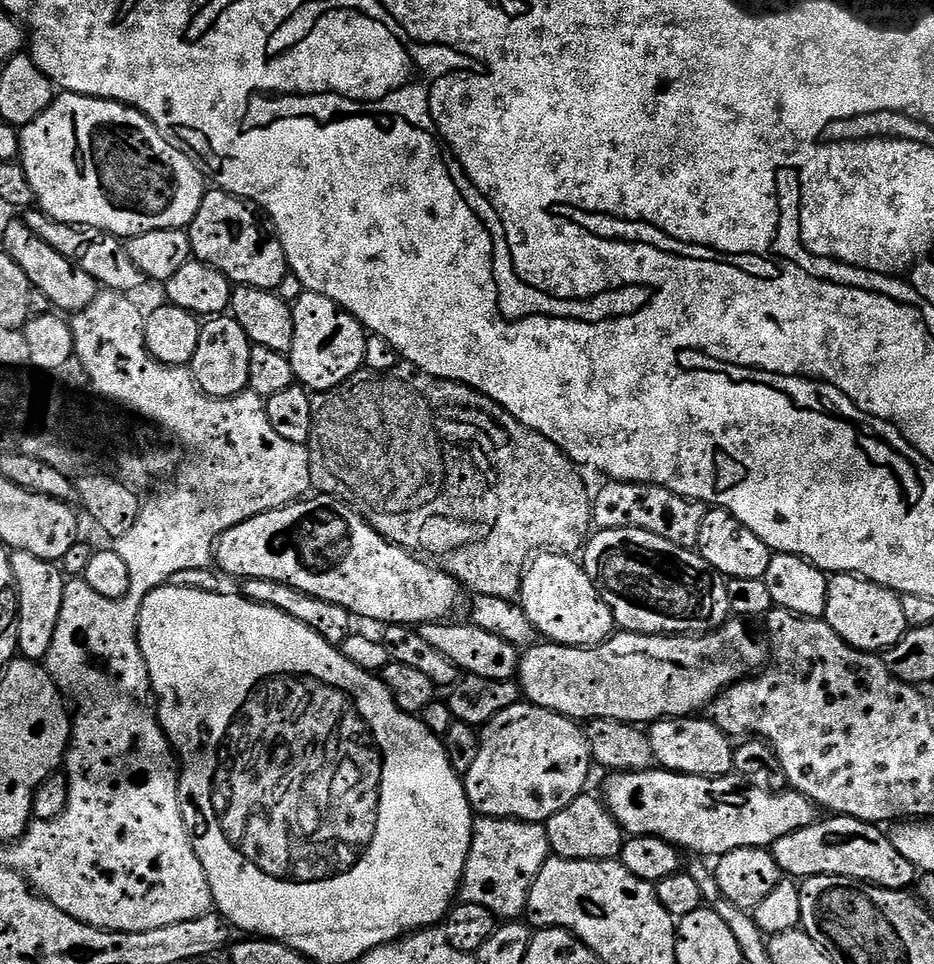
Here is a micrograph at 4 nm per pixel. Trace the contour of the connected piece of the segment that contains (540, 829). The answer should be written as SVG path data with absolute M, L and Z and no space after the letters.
M480 818L472 826L472 845L466 858L464 876L460 880L459 899L466 904L486 906L504 922L516 922L527 913L530 886L534 886L534 878L542 870L542 866L550 859L548 846L548 830L543 823L528 824L525 820L494 820Z

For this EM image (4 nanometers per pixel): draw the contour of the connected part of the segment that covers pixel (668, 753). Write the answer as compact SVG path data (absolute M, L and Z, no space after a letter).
M695 715L691 716L670 716L662 720L655 720L647 729L648 736L652 739L652 755L663 767L667 768L669 772L681 772L683 776L726 776L733 771L733 741L720 729L716 724L712 723L711 719L703 718L704 720L696 720Z

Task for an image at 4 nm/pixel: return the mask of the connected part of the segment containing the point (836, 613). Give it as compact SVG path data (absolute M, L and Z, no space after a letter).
M836 574L829 579L823 619L827 620L851 648L873 654L883 653L885 648L894 646L894 642L903 638L909 629L897 593L875 584L873 580L865 580L863 576L851 574Z

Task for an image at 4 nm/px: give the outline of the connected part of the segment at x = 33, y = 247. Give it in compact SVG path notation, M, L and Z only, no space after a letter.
M16 218L5 226L2 251L14 258L14 262L18 262L22 270L26 270L26 278L30 278L33 289L43 294L53 309L64 314L75 314L90 306L90 302L94 302L98 291L96 280L90 278L86 270L62 258L62 254L58 254L58 250L54 250L50 242L42 242L42 238L38 238L38 234L34 234L34 230L30 230L30 226L26 226L23 219Z

